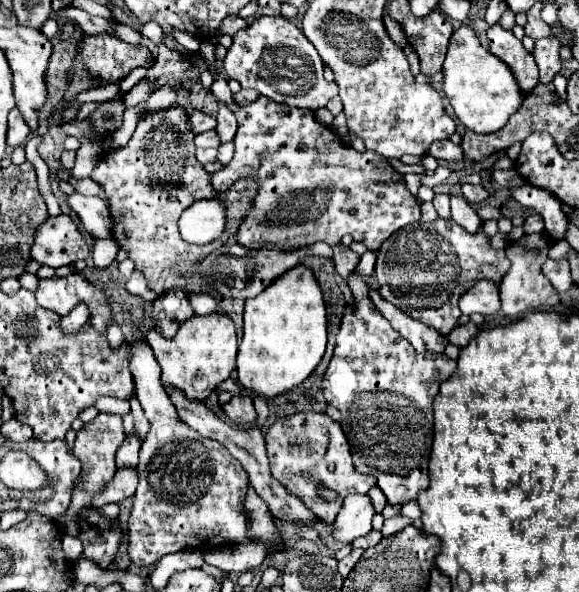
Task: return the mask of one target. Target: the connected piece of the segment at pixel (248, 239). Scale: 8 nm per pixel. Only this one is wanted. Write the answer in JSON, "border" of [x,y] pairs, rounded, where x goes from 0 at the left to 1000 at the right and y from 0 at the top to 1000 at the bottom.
{"border":[[[347,71],[344,95],[354,105],[364,128],[371,128],[364,155],[378,166],[378,172],[389,172],[406,199],[409,199],[409,226],[406,226],[406,264],[402,270],[375,294],[368,294],[364,307],[375,324],[389,324],[415,301],[432,299],[442,306],[447,321],[440,331],[437,351],[427,358],[423,375],[416,378],[409,392],[409,409],[427,419],[444,416],[472,416],[485,422],[520,419],[541,409],[565,409],[568,416],[579,416],[589,409],[596,395],[606,395],[613,409],[623,409],[634,416],[634,422],[655,422],[655,416],[689,385],[720,375],[727,358],[720,348],[720,338],[706,328],[699,318],[699,304],[689,291],[682,291],[661,264],[651,257],[617,257],[606,247],[596,247],[589,233],[568,216],[544,203],[544,193],[537,186],[503,182],[496,176],[482,176],[461,162],[447,162],[430,179],[406,179],[399,166],[399,152],[392,145],[392,135],[385,122],[371,111],[371,74],[368,71]]]}

